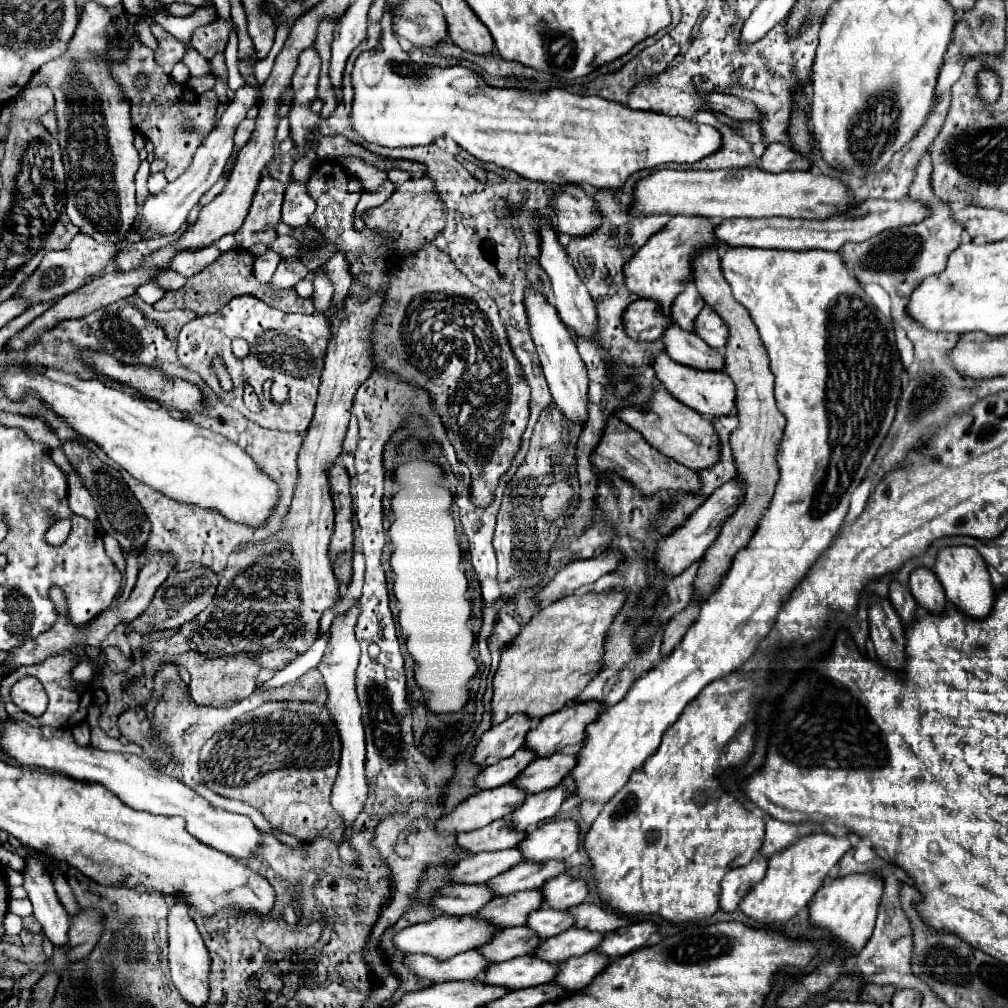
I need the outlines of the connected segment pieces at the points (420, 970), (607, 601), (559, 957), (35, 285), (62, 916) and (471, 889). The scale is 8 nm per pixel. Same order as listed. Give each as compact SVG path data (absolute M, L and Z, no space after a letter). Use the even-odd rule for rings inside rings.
M469 950L449 960L439 960L427 954L409 954L405 962L415 974L433 982L475 980L481 978L491 964L479 950Z
M587 592L583 596L561 598L559 602L541 608L539 614L521 630L517 640L501 652L501 662L495 672L495 696L491 702L493 724L501 724L505 718L519 712L525 712L531 718L543 718L573 702L583 692L587 682L601 672L601 666L605 666L605 636L625 600L625 592Z
M569 928L553 938L547 938L535 952L537 958L545 958L547 962L565 962L571 956L587 954L603 942L605 934L591 932L583 928Z
M77 234L71 240L67 250L49 252L43 258L41 266L31 274L31 278L25 284L25 288L19 290L17 296L33 298L33 304L39 304L39 302L45 302L45 300L57 300L57 298L61 298L65 294L75 292L77 288L81 288L89 280L93 280L93 276L103 272L113 262L115 262L115 244L111 244L111 242L99 244L93 238L89 238L87 234Z
M31 856L27 858L27 868L23 872L25 884L23 888L29 894L29 900L33 902L33 916L43 928L43 934L51 940L55 948L63 948L69 942L69 926L71 918L63 904L59 902L51 876L47 874L45 866L39 862L39 858Z
M455 884L443 888L433 904L445 914L475 914L489 900L495 898L495 892L487 884Z

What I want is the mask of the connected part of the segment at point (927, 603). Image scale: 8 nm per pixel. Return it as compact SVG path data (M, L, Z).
M917 568L909 580L911 594L921 608L931 614L941 614L947 608L947 598L937 576L927 568Z

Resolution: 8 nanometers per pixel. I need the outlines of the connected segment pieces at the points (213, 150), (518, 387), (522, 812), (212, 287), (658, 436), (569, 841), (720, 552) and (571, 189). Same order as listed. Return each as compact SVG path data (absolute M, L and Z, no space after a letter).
M245 84L243 88L239 88L235 92L235 100L231 104L227 104L227 110L223 112L221 120L215 124L215 128L205 136L205 140L201 142L201 146L197 148L195 156L193 156L193 162L191 166L175 180L175 182L169 182L159 194L153 194L141 208L141 214L145 218L145 222L135 228L141 232L143 238L151 238L151 236L157 236L157 230L161 230L161 236L171 236L175 234L183 222L187 220L191 208L199 202L199 198L221 178L223 174L223 168L227 164L227 158L231 156L233 152L233 136L235 136L235 128L239 126L239 122L247 116L247 112L255 106L255 94L257 90L249 84Z
M339 164L320 165L313 178L310 178L307 190L317 202L317 210L313 212L309 226L323 234L327 244L335 244L335 252L345 254L349 262L349 272L361 286L369 288L371 294L383 294L383 304L369 336L373 352L371 360L375 364L375 370L397 374L401 382L421 388L431 396L435 410L445 426L447 438L455 448L457 460L467 464L473 474L471 490L475 506L487 508L495 498L499 478L509 470L521 446L521 436L529 422L531 402L529 384L523 376L521 364L517 362L509 346L509 338L499 318L495 300L485 290L473 286L469 278L455 268L449 254L439 250L437 246L427 244L413 254L399 254L393 252L393 248L385 246L383 238L379 238L371 230L355 230L353 212L361 194L347 192L347 174L343 168L339 168Z
M569 776L561 784L557 784L555 788L531 794L523 802L521 808L513 810L513 814L511 814L513 826L517 830L529 830L529 828L537 826L539 822L553 818L559 812L561 804L565 800L573 798L573 794L575 794L575 782Z
M235 248L231 252L223 252L219 256L217 262L213 262L211 266L207 266L203 272L191 276L185 284L185 288L177 290L177 292L169 292L161 302L155 304L157 310L173 310L173 308L189 308L195 310L199 316L203 314L215 314L217 310L221 310L231 298L237 296L253 296L261 302L265 302L267 306L273 306L285 314L291 312L301 312L301 314L313 314L313 300L303 300L299 298L299 294L295 290L281 290L275 292L271 288L267 288L267 284L257 282L257 278L253 276L253 252L245 250L245 248Z
M657 388L651 400L649 412L639 412L635 408L625 408L617 412L617 418L625 424L633 426L655 450L665 454L667 458L681 462L691 470L705 470L721 460L721 440L717 430L713 428L709 418L703 418L699 412L675 400L665 388Z
M551 820L537 830L529 830L527 838L517 846L527 860L567 860L579 850L581 828L575 820Z
M707 250L703 254L697 254L693 260L695 268L695 286L705 304L709 304L725 324L729 326L729 342L725 346L725 364L727 364L727 374L737 386L737 418L739 426L731 434L731 448L735 454L735 464L739 470L739 478L745 480L747 486L747 496L745 502L737 508L737 512L723 524L723 530L719 538L711 544L711 548L705 552L701 560L701 570L697 574L697 594L707 596L713 590L713 584L719 582L727 570L731 568L733 556L747 546L753 530L757 528L757 522L763 518L769 498L773 498L773 490L777 486L779 470L775 462L775 452L785 428L785 416L777 410L775 396L773 396L773 374L769 370L769 356L765 354L765 348L761 346L757 328L753 320L749 318L749 312L733 298L731 286L723 278L721 272L721 260L715 250Z
M567 184L567 190L553 198L555 226L561 234L571 238L585 236L601 226L601 210L593 194L585 192L581 186Z

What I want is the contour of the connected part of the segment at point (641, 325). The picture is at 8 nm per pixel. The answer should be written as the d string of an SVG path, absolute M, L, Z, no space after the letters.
M641 298L625 310L625 330L635 340L657 340L671 326L671 320L663 314L663 306L657 300Z

